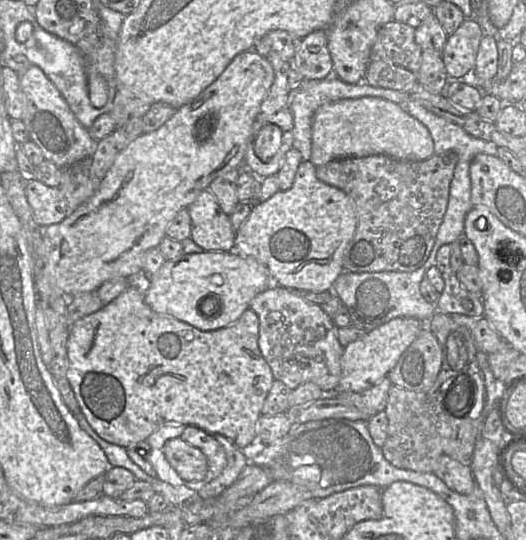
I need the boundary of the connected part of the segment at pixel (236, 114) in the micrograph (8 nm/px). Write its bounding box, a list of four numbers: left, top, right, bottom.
[35,50,275,370]

